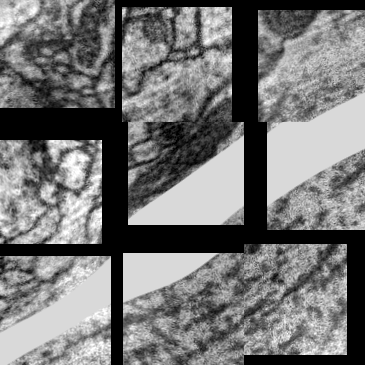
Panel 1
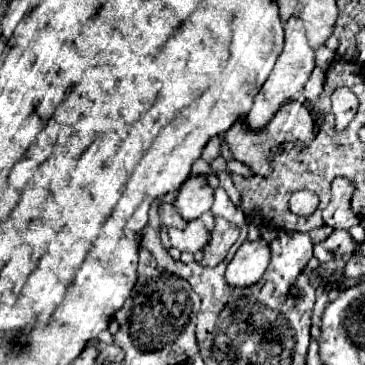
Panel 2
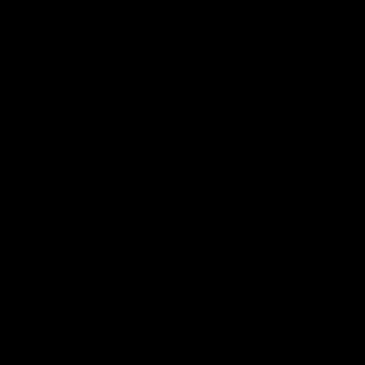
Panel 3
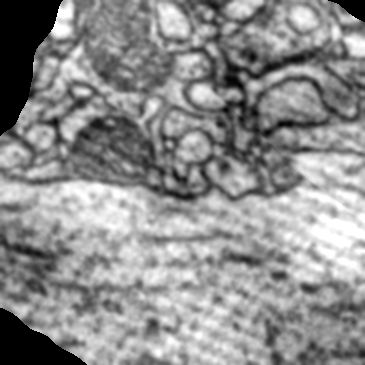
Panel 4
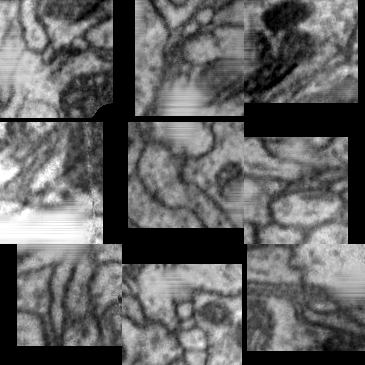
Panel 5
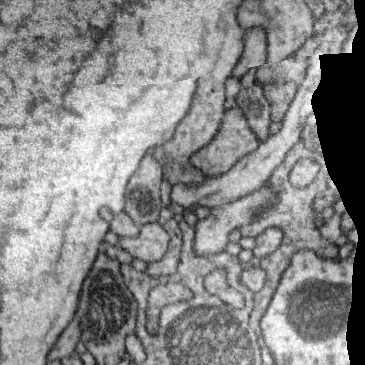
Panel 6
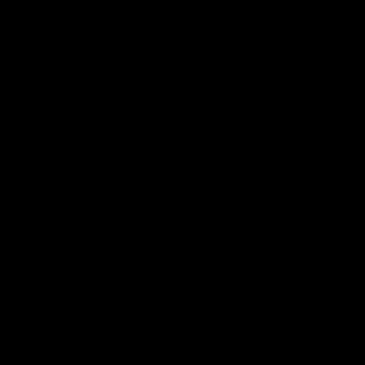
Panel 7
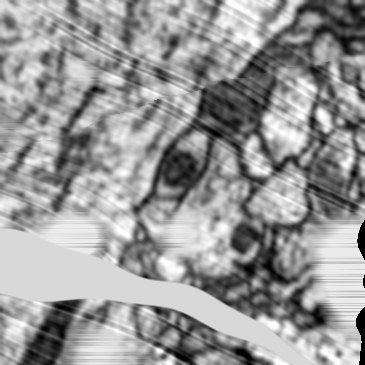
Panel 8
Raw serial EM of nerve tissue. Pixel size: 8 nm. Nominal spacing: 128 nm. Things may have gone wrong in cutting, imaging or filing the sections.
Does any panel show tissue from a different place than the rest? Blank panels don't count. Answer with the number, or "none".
5

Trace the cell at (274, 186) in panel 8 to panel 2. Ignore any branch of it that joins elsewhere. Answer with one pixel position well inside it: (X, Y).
(293, 122)

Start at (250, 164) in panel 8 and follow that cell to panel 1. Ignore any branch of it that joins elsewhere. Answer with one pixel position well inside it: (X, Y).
(186, 24)

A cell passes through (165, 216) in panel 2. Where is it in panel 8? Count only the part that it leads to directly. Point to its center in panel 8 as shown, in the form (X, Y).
(153, 215)

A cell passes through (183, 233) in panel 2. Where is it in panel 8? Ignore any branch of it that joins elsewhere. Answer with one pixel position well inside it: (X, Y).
(170, 268)

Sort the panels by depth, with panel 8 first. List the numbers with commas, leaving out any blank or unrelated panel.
8, 1, 6, 4, 2

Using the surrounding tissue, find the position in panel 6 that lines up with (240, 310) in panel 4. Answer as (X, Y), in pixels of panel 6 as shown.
(25, 118)

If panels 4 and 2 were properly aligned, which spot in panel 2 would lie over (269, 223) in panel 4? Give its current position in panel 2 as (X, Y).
(183, 137)

